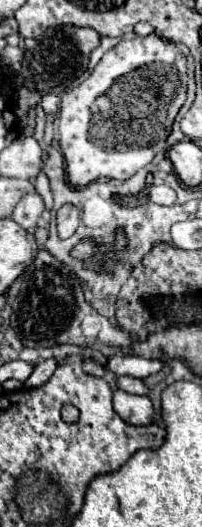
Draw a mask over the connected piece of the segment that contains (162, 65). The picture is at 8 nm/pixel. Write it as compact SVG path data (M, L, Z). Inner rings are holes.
M158 35L120 41L104 53L92 75L64 93L64 109L60 105L60 147L66 157L68 181L72 185L88 185L100 177L126 181L144 169L162 145L166 145L174 117L186 101L186 77L186 57L174 43Z

